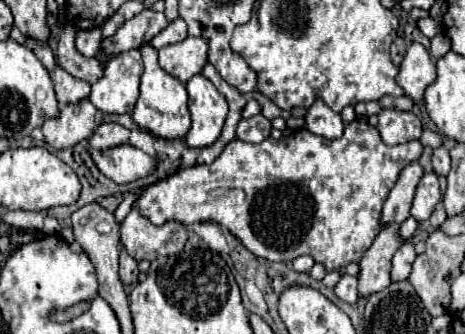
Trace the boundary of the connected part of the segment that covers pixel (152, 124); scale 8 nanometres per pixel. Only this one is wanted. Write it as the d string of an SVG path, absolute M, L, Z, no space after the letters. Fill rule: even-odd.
M146 43L142 49L142 59L144 59L144 73L140 79L140 97L136 101L136 107L132 111L132 119L140 125L146 127L152 135L162 137L162 139L182 139L184 133L190 129L190 113L188 113L188 93L186 85L166 73L158 65L158 49Z

